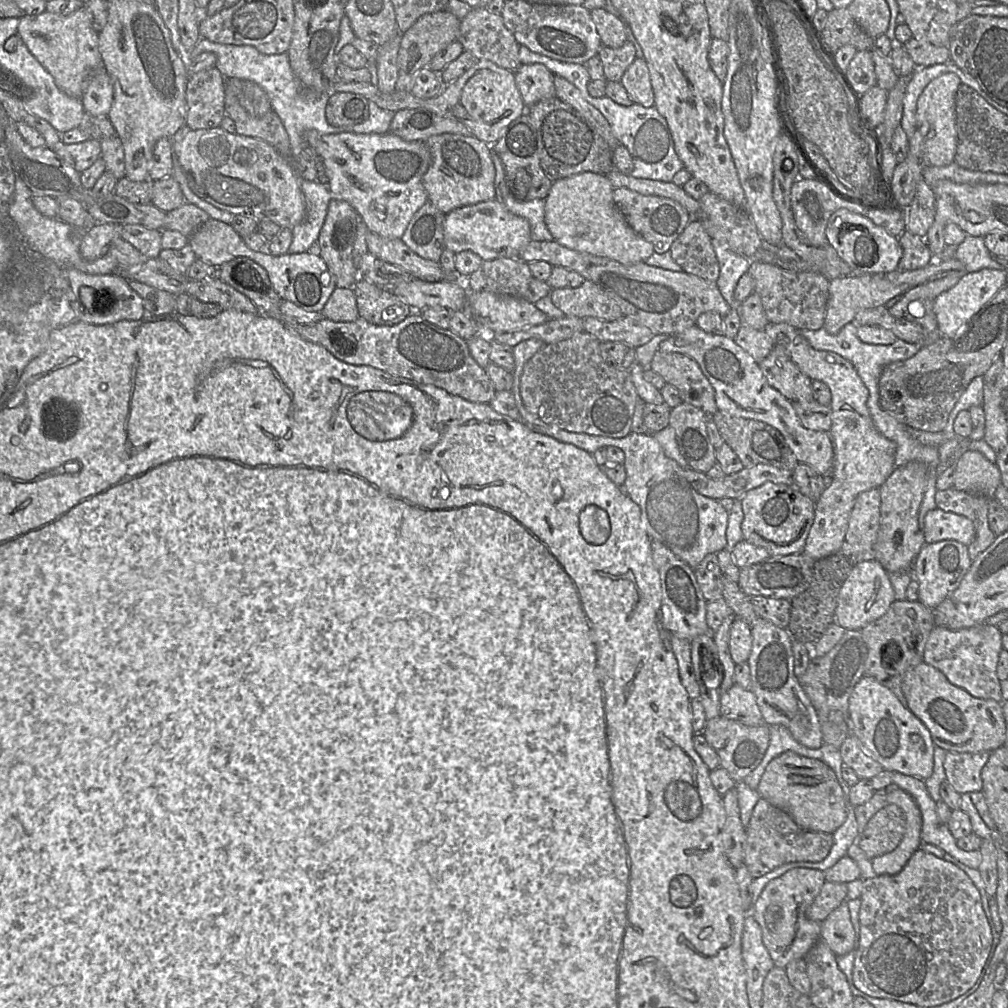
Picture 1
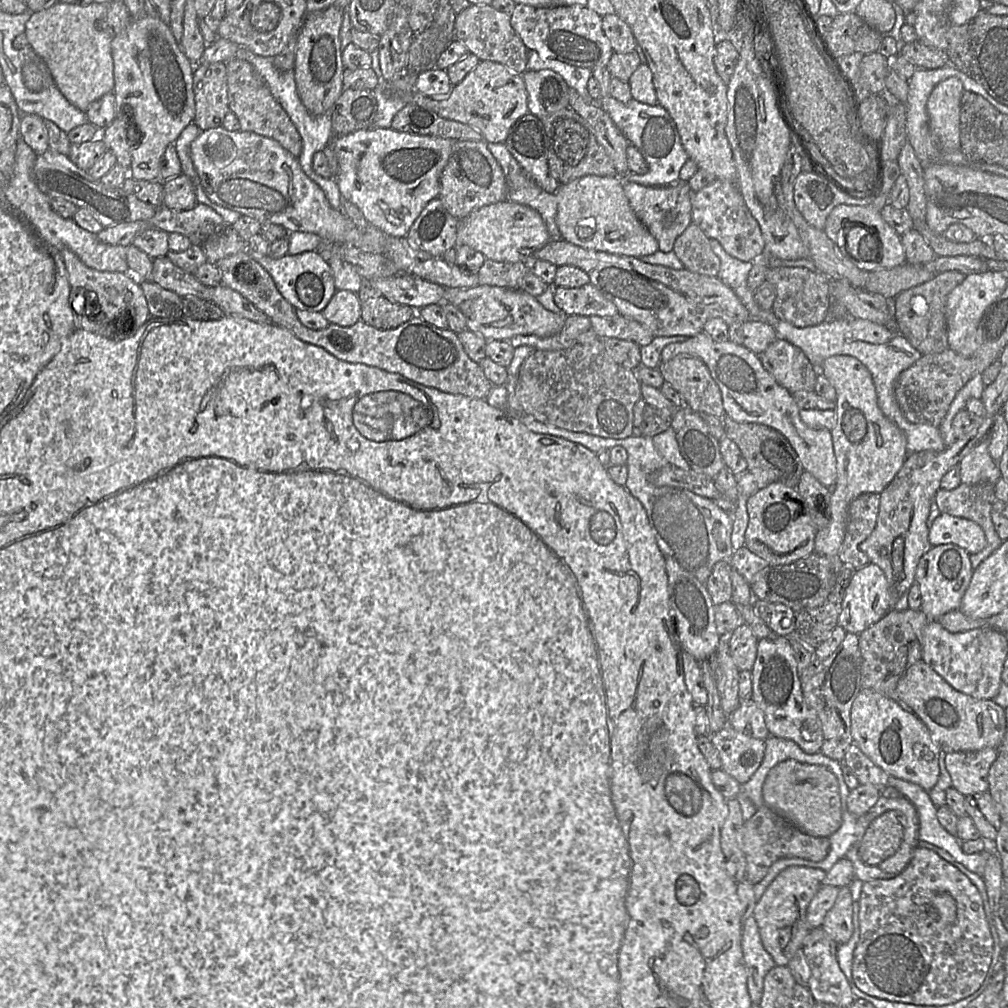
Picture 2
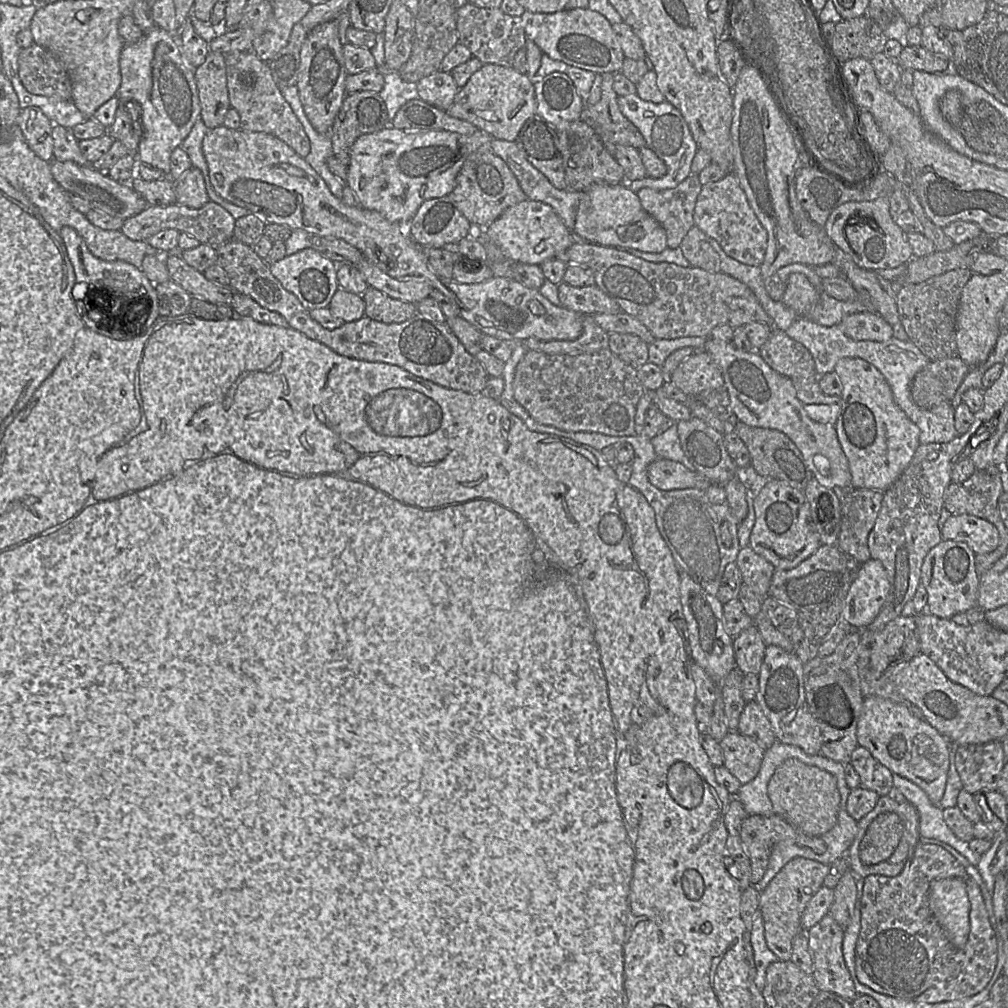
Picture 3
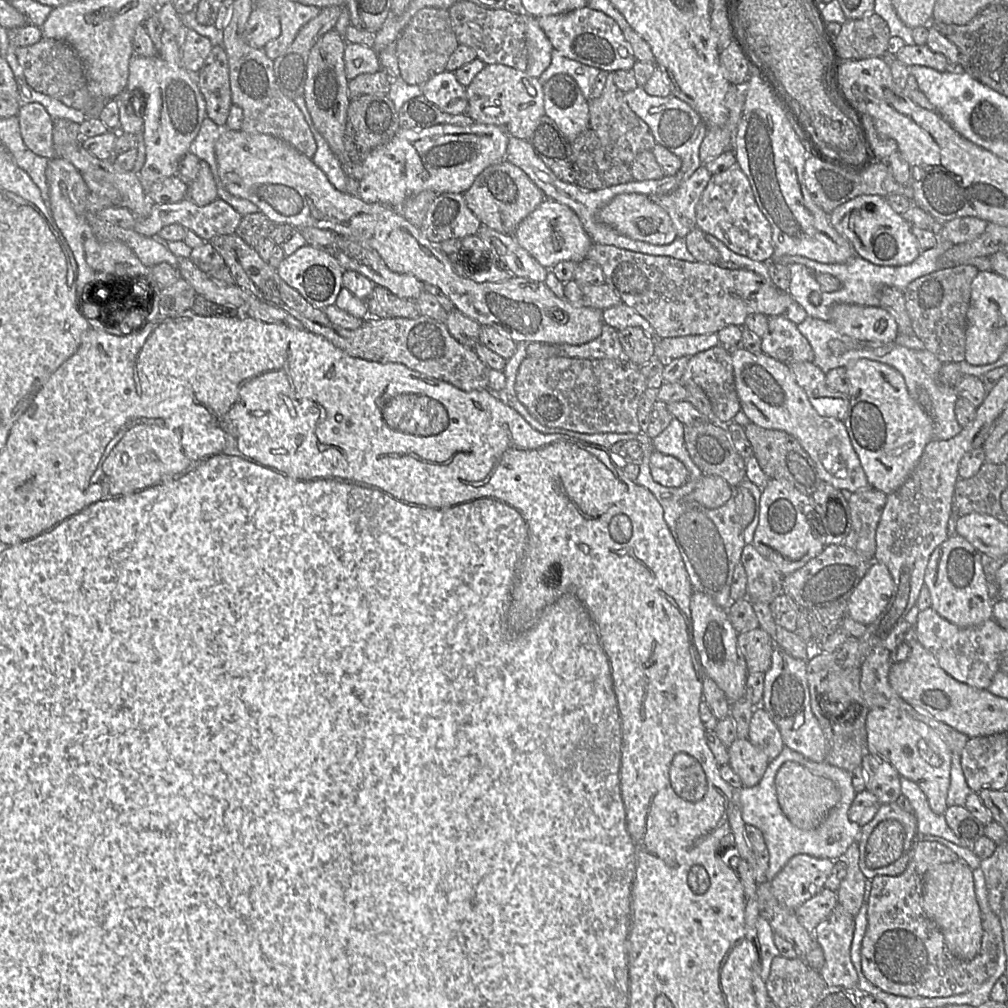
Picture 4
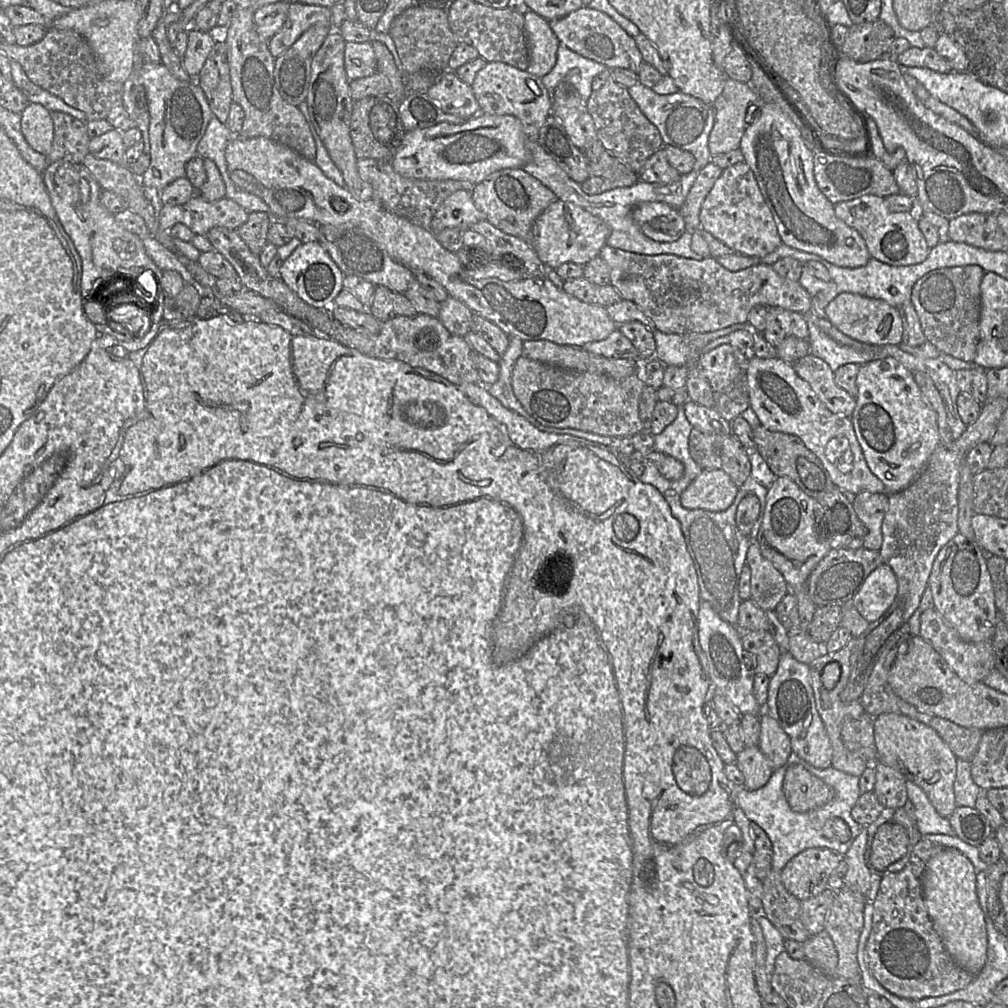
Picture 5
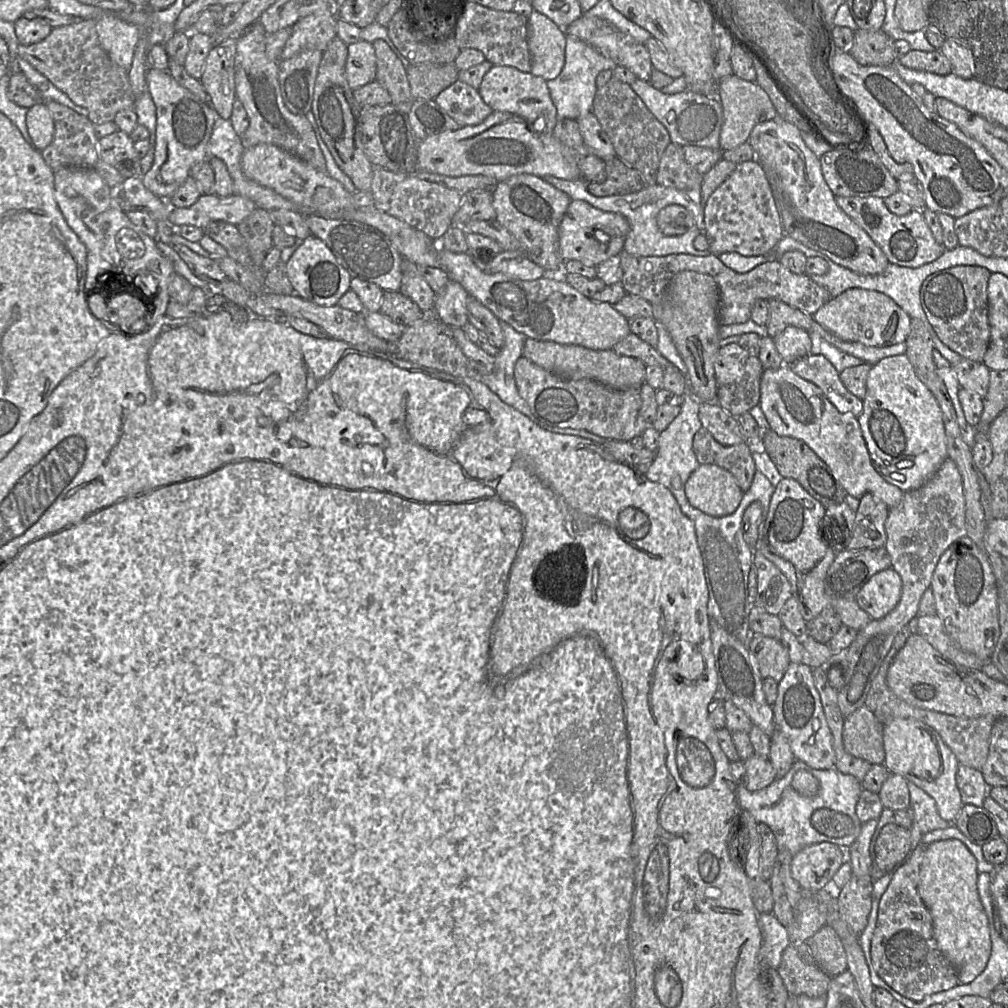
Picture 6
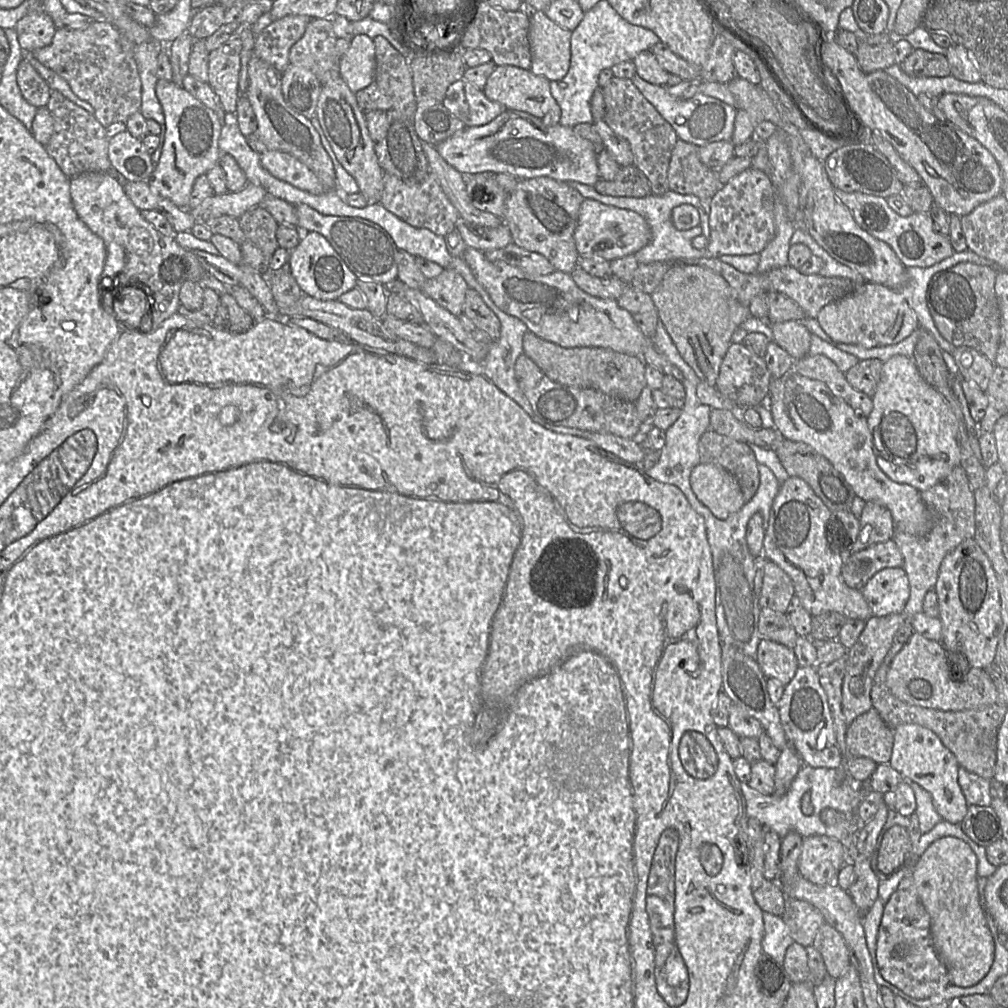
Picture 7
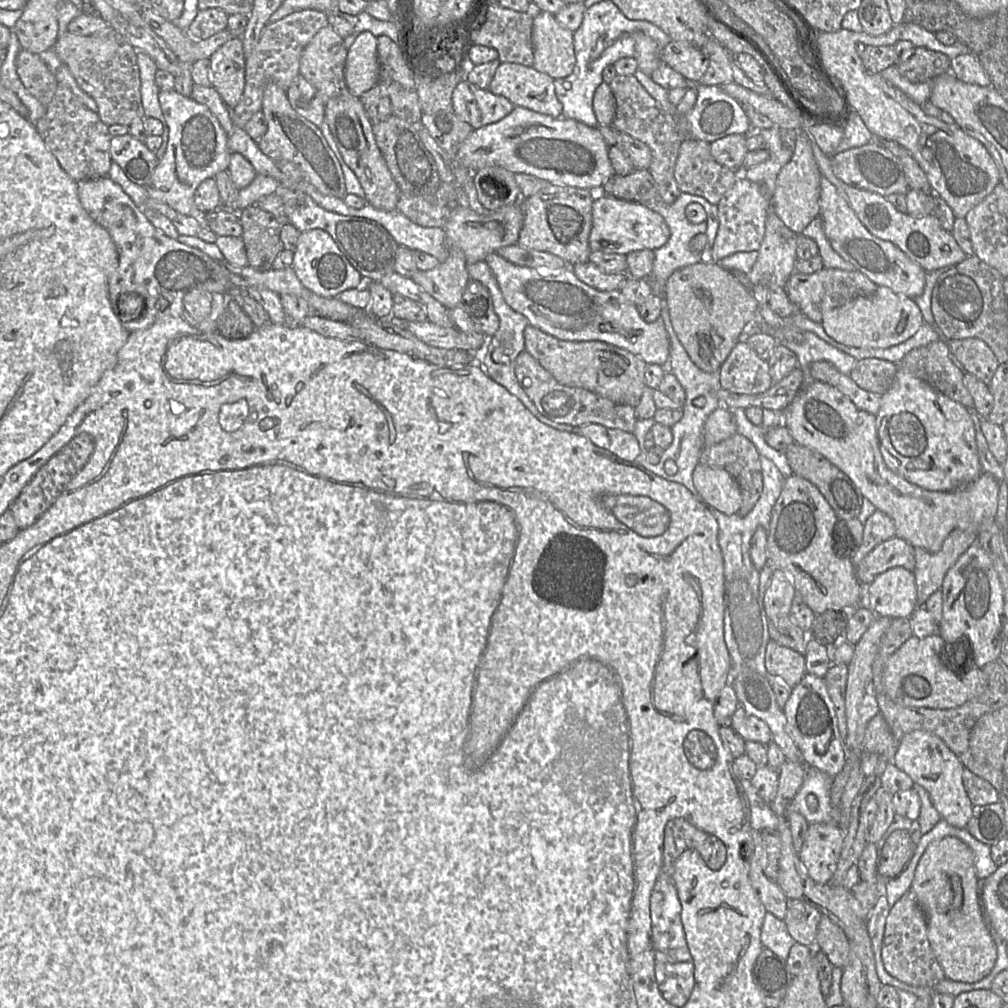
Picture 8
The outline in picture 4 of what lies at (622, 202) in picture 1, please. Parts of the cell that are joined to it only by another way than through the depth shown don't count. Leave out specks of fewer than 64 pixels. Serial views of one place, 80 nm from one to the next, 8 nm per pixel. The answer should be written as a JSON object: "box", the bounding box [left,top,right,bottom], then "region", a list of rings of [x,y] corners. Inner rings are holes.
{"box":[649,165,712,238],"region":[[[702,165],[674,192],[649,196],[668,213],[678,238],[685,238],[697,227],[696,206],[711,177],[712,174]]]}

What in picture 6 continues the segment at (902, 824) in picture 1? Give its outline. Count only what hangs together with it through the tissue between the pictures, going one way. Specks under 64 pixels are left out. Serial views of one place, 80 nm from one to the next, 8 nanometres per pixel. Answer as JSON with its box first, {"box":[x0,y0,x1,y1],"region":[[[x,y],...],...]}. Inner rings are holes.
{"box":[873,823,911,872],"region":[[[893,823],[880,831],[873,852],[873,865],[882,872],[895,871],[911,846],[910,830]]]}

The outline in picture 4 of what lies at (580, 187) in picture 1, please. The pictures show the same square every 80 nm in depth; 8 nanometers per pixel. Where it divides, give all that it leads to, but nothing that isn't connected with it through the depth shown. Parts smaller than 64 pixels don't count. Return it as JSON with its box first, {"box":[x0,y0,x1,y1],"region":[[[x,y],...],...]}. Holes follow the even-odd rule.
{"box":[597,194,677,245],"region":[[[619,194],[598,210],[597,220],[618,233],[633,240],[653,245],[668,245],[677,238],[676,230],[668,213],[642,194]]]}

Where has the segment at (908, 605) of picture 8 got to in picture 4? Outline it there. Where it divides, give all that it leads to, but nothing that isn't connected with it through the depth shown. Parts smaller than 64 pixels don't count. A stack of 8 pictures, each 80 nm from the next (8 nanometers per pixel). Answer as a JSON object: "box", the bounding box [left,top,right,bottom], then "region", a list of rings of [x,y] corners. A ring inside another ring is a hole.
{"box":[847,562,895,625],"region":[[[873,562],[849,597],[847,615],[864,625],[872,624],[885,611],[895,584],[887,566]]]}

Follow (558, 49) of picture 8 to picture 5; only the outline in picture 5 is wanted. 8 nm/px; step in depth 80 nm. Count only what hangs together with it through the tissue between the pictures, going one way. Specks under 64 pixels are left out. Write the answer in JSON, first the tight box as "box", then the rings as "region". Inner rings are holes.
{"box":[523,10,560,78],"region":[[[531,10],[523,16],[528,48],[528,68],[526,71],[541,78],[555,66],[560,41],[547,19]]]}

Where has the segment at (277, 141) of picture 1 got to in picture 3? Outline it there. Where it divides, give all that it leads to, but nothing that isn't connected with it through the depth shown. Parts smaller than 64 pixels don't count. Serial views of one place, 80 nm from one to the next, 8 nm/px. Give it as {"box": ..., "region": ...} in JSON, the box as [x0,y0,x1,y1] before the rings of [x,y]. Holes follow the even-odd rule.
{"box":[226,52,310,157],"region":[[[231,52],[226,55],[226,76],[230,105],[240,115],[240,130],[273,135],[285,142],[300,157],[310,152],[310,141],[304,128],[275,83],[268,63],[254,52]]]}

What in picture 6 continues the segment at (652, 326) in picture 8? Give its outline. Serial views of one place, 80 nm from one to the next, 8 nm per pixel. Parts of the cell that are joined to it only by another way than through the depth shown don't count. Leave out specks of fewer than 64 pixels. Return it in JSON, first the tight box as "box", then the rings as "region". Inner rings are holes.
{"box":[438,249,629,350],"region":[[[443,249],[438,252],[441,269],[445,270],[449,280],[459,283],[470,297],[475,298],[489,309],[500,321],[506,322],[526,338],[538,341],[554,341],[559,344],[579,345],[592,350],[612,350],[613,346],[629,335],[628,319],[616,311],[612,304],[595,302],[565,281],[562,271],[555,278],[541,277],[537,280],[519,280],[506,274],[486,274],[472,261],[468,252],[454,253]]]}

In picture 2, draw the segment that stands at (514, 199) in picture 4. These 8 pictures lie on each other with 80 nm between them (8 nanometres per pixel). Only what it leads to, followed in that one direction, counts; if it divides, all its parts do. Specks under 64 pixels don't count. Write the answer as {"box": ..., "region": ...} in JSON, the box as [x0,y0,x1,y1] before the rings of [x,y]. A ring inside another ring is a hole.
{"box":[438,140,506,220],"region":[[[454,140],[450,157],[440,175],[439,183],[438,198],[449,213],[459,220],[483,206],[506,199],[506,182],[503,170],[484,140]]]}

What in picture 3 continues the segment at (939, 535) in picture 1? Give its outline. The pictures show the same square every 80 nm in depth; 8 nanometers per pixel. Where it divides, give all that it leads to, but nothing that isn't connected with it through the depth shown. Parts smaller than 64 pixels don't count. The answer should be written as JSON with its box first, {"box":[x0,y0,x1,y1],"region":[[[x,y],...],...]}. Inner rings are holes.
{"box":[941,515,999,554],"region":[[[952,515],[941,527],[943,540],[966,543],[976,554],[994,551],[999,545],[998,529],[989,521],[972,515]]]}

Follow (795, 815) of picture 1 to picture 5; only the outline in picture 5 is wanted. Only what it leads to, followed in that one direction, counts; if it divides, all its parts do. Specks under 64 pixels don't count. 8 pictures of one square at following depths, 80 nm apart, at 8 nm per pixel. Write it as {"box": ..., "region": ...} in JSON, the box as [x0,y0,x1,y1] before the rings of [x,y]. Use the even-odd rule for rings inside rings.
{"box":[782,764,834,813],"region":[[[799,764],[787,768],[782,790],[791,810],[796,813],[818,809],[834,798],[831,786]]]}

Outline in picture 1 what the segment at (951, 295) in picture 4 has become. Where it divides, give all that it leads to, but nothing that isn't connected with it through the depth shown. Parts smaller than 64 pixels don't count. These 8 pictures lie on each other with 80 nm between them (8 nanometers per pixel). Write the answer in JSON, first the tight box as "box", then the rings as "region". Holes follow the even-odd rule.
{"box":[888,274,965,347],"region":[[[965,274],[949,275],[910,288],[900,296],[893,306],[888,308],[892,316],[912,321],[923,328],[924,339],[920,344],[916,345],[921,347],[943,336],[939,331],[934,312],[935,300],[941,293],[955,286]]]}

